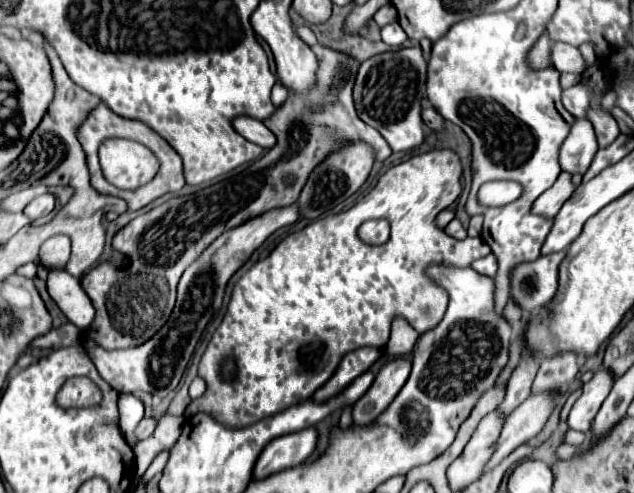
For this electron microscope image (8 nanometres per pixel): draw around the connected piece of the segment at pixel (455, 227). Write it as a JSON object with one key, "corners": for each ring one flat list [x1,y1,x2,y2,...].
{"corners":[[452,219,452,221,444,227,444,231,446,231,448,235,452,235,454,239,466,239,466,235,468,235,466,229,462,227,462,223,460,223,458,219]]}

